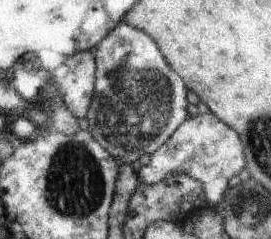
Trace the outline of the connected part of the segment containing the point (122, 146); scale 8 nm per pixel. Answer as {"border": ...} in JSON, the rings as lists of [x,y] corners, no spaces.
{"border":[[[121,21],[96,50],[99,72],[95,96],[88,110],[88,130],[119,162],[130,165],[144,154],[154,154],[186,121],[186,86],[183,77],[164,60],[151,35]]]}

